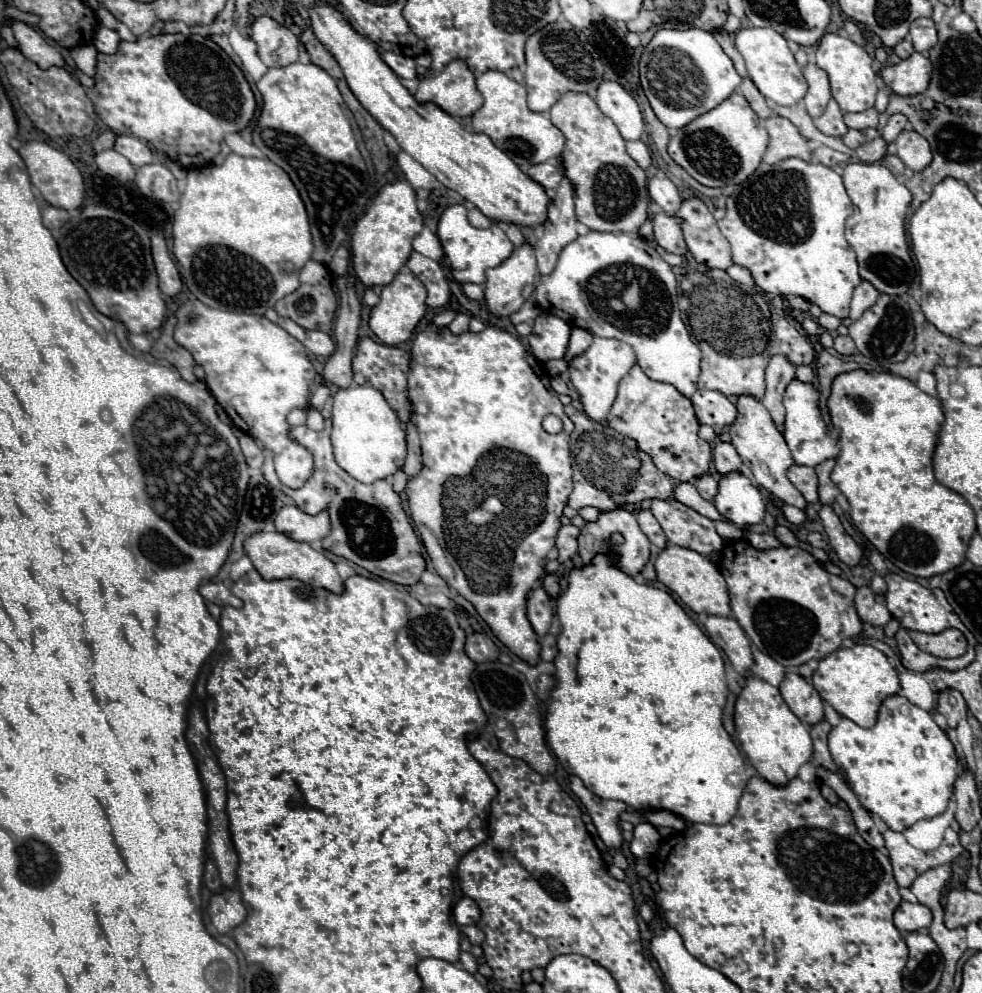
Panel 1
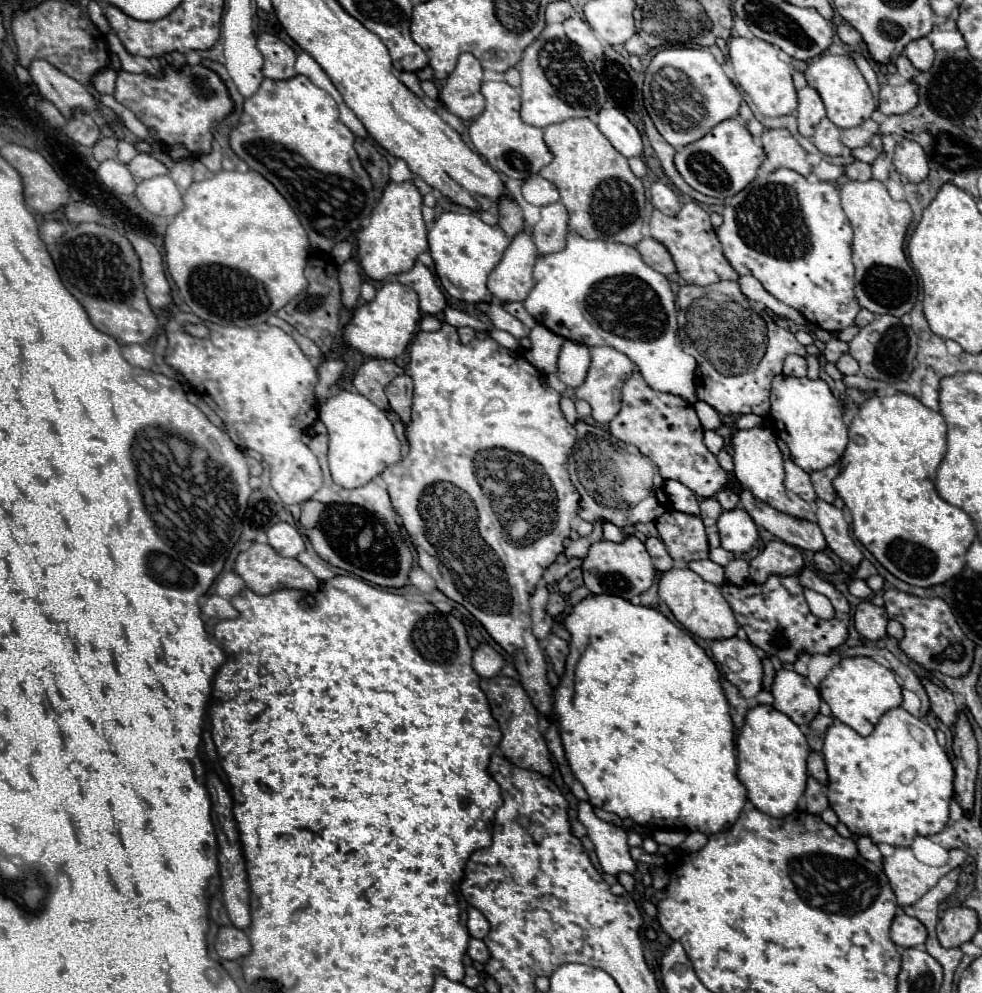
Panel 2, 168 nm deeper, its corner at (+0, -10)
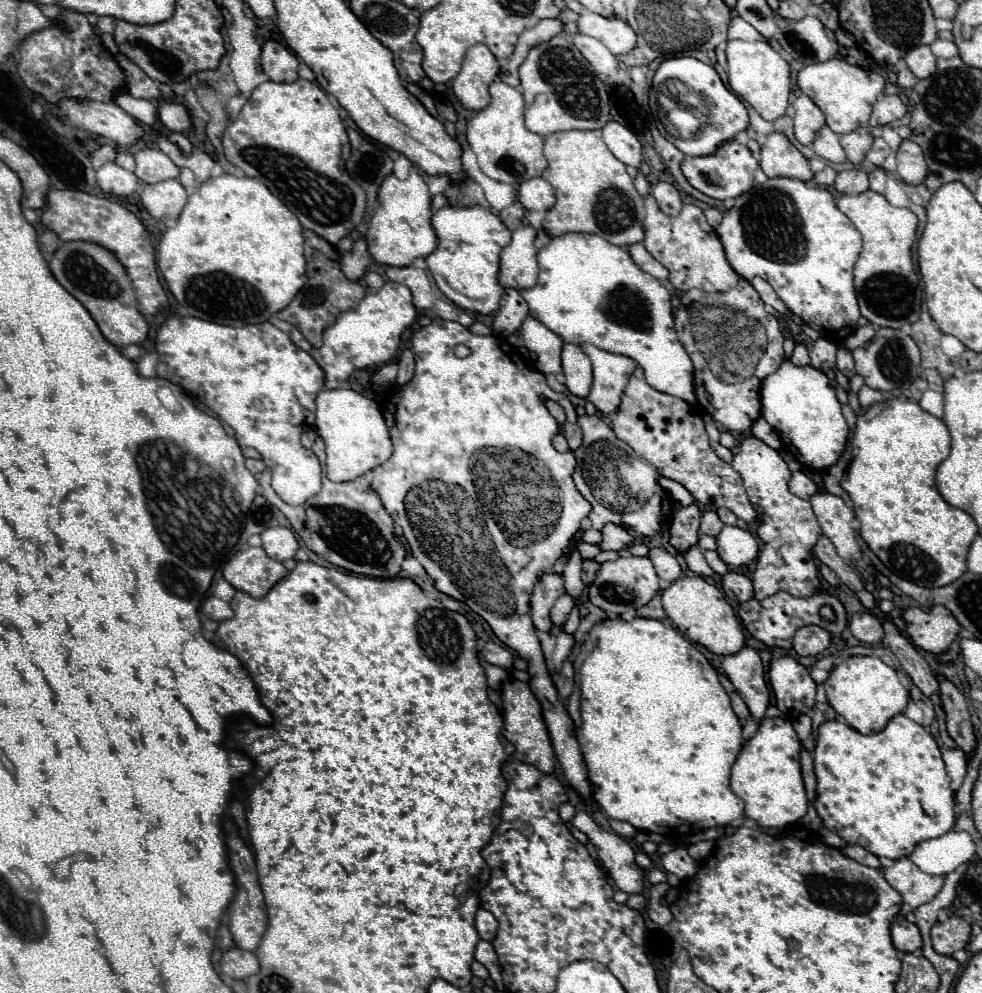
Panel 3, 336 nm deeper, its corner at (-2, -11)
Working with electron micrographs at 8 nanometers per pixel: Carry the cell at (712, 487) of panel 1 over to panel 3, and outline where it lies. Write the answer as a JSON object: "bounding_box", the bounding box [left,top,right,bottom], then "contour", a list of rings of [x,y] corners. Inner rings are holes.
{"bounding_box":[700,510,722,536],"contour":[[[704,510],[702,514],[702,524],[700,524],[700,534],[708,534],[708,536],[718,536],[720,528],[722,528],[722,520],[716,514],[716,510]]]}

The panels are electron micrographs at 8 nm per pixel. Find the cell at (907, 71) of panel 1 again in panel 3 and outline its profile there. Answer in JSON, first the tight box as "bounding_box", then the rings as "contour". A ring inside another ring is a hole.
{"bounding_box":[870,94,906,126],"contour":[[[880,94],[880,100],[874,104],[874,112],[870,116],[870,126],[884,126],[904,116],[906,116],[906,104],[902,102],[900,96]]]}

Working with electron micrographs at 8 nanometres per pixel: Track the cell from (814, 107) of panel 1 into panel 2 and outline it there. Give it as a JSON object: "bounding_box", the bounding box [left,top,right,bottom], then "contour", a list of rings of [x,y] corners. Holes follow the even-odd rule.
{"bounding_box":[796,87,826,137],"contour":[[[804,87],[798,91],[798,109],[796,109],[796,119],[798,119],[798,131],[804,137],[814,135],[814,127],[826,117],[824,103],[820,95],[812,87]]]}

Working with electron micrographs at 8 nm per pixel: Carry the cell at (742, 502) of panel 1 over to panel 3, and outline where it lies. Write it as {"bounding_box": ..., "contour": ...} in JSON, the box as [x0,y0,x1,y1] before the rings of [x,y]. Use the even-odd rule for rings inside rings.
{"bounding_box":[716,526,758,566],"contour":[[[724,526],[716,540],[718,554],[728,566],[744,566],[758,556],[756,538],[740,526]]]}

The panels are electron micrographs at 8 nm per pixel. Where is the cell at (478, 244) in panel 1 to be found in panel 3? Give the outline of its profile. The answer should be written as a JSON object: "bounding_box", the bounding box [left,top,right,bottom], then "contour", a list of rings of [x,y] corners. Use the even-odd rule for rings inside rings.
{"bounding_box":[426,206,512,315],"contour":[[[444,206],[432,216],[432,228],[436,232],[438,246],[426,258],[426,264],[442,294],[469,312],[482,315],[496,312],[504,292],[498,284],[498,254],[512,238],[512,232],[500,222],[496,214],[482,206]]]}

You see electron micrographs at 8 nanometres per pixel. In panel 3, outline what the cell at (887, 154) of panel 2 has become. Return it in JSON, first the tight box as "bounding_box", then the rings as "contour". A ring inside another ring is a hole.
{"bounding_box":[868,168,888,194],"contour":[[[876,168],[874,172],[870,172],[870,174],[868,174],[868,178],[870,178],[870,188],[872,188],[874,192],[880,192],[880,194],[884,194],[886,180],[888,180],[888,174],[886,174],[886,170],[884,170],[884,168]]]}

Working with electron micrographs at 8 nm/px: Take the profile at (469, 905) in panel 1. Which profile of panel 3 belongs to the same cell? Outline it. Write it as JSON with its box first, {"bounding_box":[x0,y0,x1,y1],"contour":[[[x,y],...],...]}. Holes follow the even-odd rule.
{"bounding_box":[474,908,498,942],"contour":[[[480,908],[480,910],[476,912],[476,920],[474,920],[474,924],[476,924],[478,936],[480,936],[482,940],[488,940],[488,942],[490,942],[490,940],[496,936],[498,922],[496,922],[496,918],[494,918],[488,910]]]}

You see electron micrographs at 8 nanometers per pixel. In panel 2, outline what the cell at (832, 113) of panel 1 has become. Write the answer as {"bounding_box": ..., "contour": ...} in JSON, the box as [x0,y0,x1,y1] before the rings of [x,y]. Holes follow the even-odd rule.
{"bounding_box":[812,119,844,157],"contour":[[[822,119],[818,123],[812,143],[818,147],[818,151],[822,151],[824,155],[830,155],[830,157],[844,153],[844,145],[840,141],[840,129],[830,119]]]}

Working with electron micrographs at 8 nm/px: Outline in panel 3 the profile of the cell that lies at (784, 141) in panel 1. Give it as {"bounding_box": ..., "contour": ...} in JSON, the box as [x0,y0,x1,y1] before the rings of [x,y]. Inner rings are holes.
{"bounding_box":[760,132,814,180],"contour":[[[772,132],[766,136],[762,144],[760,168],[768,178],[772,176],[788,176],[796,180],[812,180],[814,172],[808,166],[808,160],[802,152],[780,132]]]}

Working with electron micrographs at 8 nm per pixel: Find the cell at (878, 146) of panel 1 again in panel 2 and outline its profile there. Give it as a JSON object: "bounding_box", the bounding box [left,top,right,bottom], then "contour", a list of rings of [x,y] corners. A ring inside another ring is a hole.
{"bounding_box":[844,161,872,181],"contour":[[[854,161],[852,165],[846,167],[846,173],[844,173],[850,181],[868,181],[872,177],[872,169],[868,163],[862,163],[862,161]]]}

